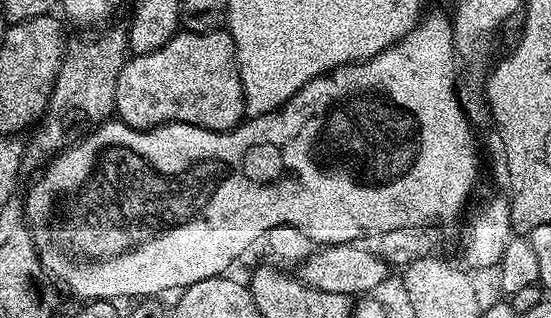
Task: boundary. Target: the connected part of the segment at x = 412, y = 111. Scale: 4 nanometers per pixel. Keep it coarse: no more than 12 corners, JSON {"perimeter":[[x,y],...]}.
{"perimeter":[[451,19],[226,132],[109,118],[23,222],[76,302],[452,220]]}

